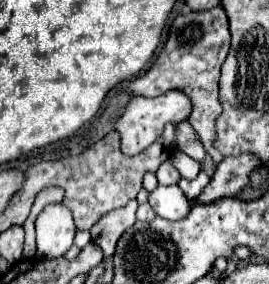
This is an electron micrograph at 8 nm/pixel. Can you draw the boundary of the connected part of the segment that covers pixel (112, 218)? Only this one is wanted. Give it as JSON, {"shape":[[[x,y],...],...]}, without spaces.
{"shape":[[[133,199],[125,207],[109,211],[91,227],[91,241],[103,249],[105,257],[113,255],[115,243],[119,241],[121,233],[135,223],[135,211],[137,211],[137,201]]]}

